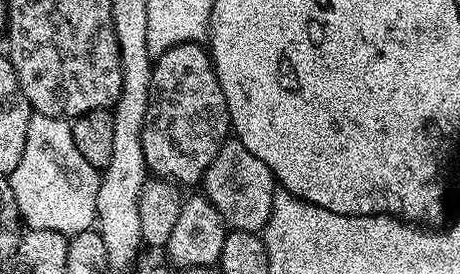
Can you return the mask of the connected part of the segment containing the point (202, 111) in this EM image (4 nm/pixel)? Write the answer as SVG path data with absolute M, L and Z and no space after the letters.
M202 44L172 46L153 61L150 69L150 97L148 114L144 114L142 145L147 173L160 180L172 180L179 186L201 185L202 176L208 170L212 158L221 150L231 135L228 102L224 90L220 90L218 75L214 72L214 61Z

